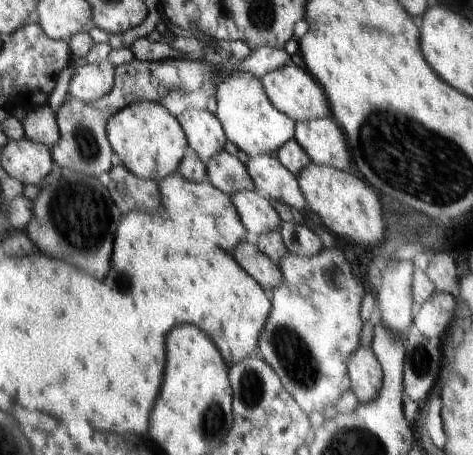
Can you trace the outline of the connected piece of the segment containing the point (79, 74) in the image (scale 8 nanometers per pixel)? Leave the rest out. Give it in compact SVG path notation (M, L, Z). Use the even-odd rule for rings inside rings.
M107 60L102 64L87 63L84 66L80 66L76 68L71 76L68 96L84 103L95 102L95 100L99 100L113 88L114 74L115 66Z

